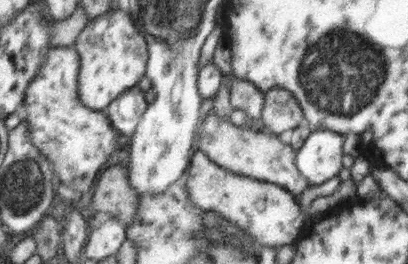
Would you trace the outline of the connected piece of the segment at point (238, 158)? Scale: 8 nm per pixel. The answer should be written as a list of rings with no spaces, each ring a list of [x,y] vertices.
[[[213,109],[205,115],[199,127],[197,149],[217,166],[241,176],[276,184],[296,199],[311,185],[295,165],[296,152],[291,145],[284,144],[278,136],[268,132],[250,130],[247,126],[237,127],[232,121],[217,115]]]

